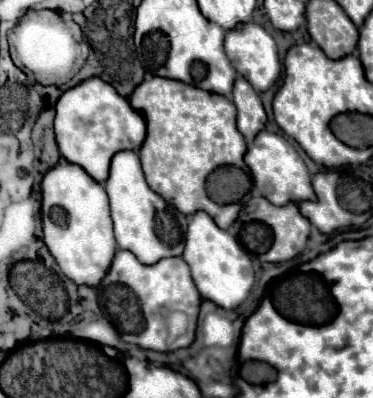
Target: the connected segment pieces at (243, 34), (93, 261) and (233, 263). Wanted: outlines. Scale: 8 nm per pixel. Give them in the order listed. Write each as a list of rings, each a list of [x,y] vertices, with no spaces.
[[[248,22],[240,30],[226,32],[224,48],[226,48],[226,56],[230,58],[234,70],[240,76],[244,76],[252,84],[252,88],[256,88],[256,92],[266,92],[280,78],[282,64],[280,64],[280,58],[278,58],[276,42],[262,26],[258,26],[254,22]]]
[[[60,158],[60,162],[54,168],[50,168],[42,180],[42,226],[44,226],[44,242],[54,260],[58,262],[60,270],[78,286],[98,286],[100,280],[104,278],[104,272],[108,272],[112,264],[112,256],[118,250],[104,186],[92,180],[80,166]]]
[[[196,212],[190,218],[182,258],[192,270],[192,278],[200,296],[204,300],[212,300],[224,310],[236,310],[248,298],[254,286],[254,268],[248,252],[234,236],[230,236],[226,230],[220,230],[206,212]]]

